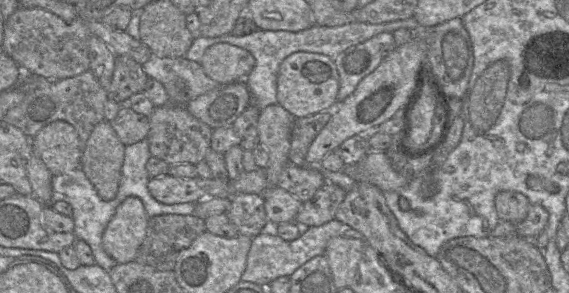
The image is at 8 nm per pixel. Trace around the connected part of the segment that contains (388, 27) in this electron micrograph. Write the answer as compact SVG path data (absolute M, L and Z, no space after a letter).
M412 16L404 20L397 20L382 24L369 23L350 23L342 26L320 26L313 24L311 27L298 32L290 31L272 31L257 29L248 35L236 36L233 34L222 35L219 37L209 38L199 36L193 39L191 47L184 56L186 59L200 63L205 51L216 43L229 43L231 45L243 48L249 51L255 59L255 64L251 72L245 77L245 83L252 96L252 105L255 105L259 110L263 110L269 105L277 104L277 76L279 67L282 61L289 55L295 52L311 52L326 55L334 58L346 49L356 46L368 39L383 33L395 32L398 29L409 29L414 33L419 31L418 22Z

